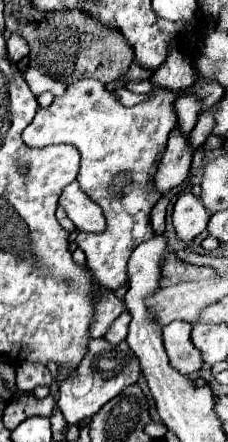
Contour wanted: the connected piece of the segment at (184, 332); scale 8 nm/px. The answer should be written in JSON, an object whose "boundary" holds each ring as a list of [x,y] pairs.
{"boundary":[[[174,321],[162,327],[162,341],[170,365],[182,375],[192,375],[202,367],[202,355],[190,341],[190,329],[192,325],[182,321]]]}

